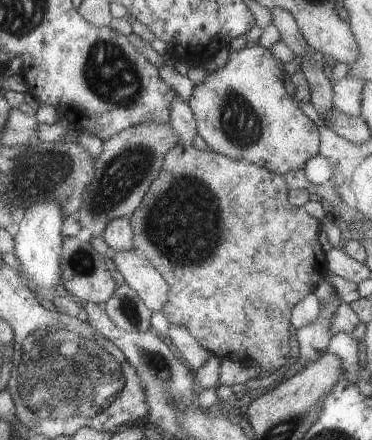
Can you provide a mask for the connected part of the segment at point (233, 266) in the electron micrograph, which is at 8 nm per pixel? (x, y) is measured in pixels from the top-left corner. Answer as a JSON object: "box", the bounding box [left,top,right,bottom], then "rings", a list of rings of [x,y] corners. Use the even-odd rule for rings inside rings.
{"box":[129,142,328,376],"rings":[[[178,142],[164,155],[159,173],[148,187],[138,208],[133,210],[129,216],[129,223],[133,232],[133,248],[142,253],[144,258],[147,258],[147,261],[162,275],[168,285],[167,299],[162,305],[161,311],[169,324],[184,326],[199,345],[202,345],[209,353],[216,355],[220,360],[228,358],[231,361],[240,361],[242,364],[251,362],[259,366],[264,376],[272,376],[290,361],[288,356],[288,340],[290,340],[288,328],[290,328],[289,316],[292,306],[312,292],[313,288],[328,273],[328,269],[325,267],[325,253],[317,239],[320,222],[308,215],[302,207],[292,206],[287,199],[287,190],[283,175],[274,174],[264,167],[246,161],[222,156],[208,149],[199,151],[190,144]]]}

